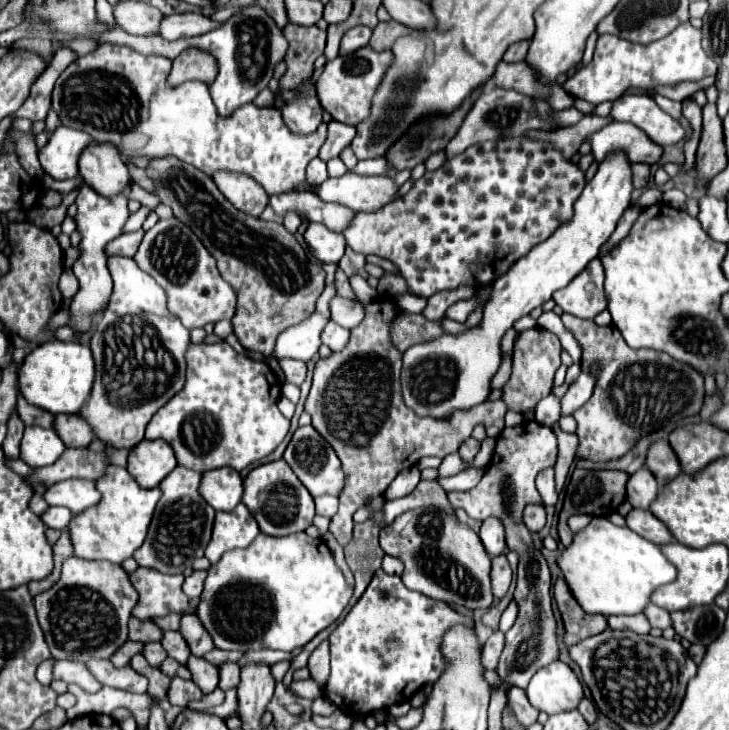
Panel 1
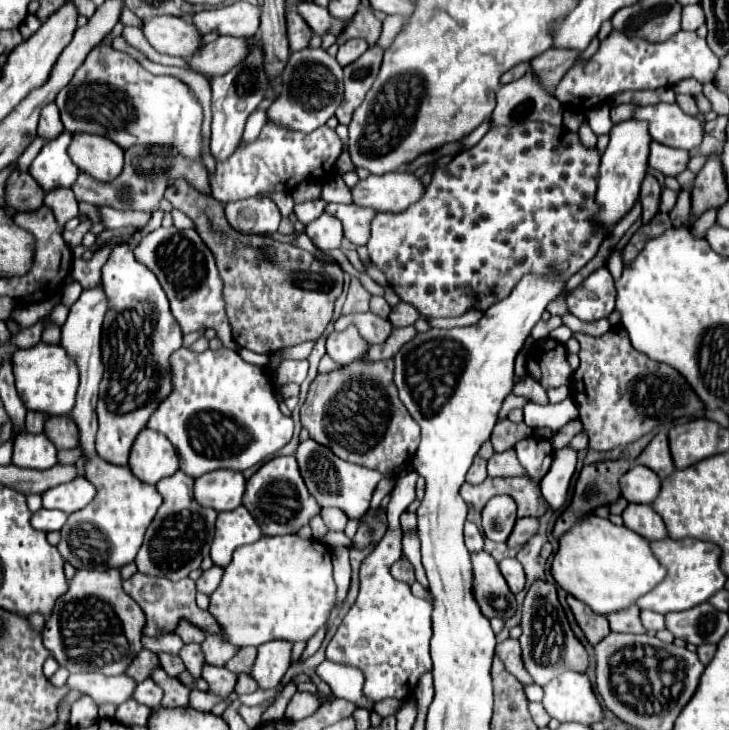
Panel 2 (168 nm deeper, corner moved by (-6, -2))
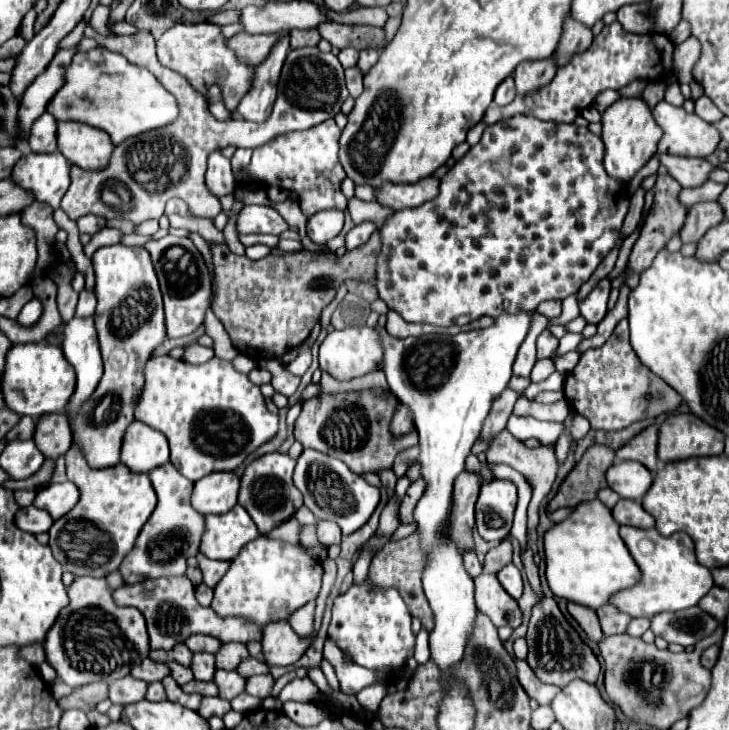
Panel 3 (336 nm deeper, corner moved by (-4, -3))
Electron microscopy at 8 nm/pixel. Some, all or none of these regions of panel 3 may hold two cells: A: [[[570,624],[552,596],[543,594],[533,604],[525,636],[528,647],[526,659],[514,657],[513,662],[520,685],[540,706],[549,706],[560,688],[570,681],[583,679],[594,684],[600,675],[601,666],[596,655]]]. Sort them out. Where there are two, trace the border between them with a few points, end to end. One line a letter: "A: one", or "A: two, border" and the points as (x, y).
A: two, border (525, 659), (527, 665), (537, 678), (542, 682), (559, 688)

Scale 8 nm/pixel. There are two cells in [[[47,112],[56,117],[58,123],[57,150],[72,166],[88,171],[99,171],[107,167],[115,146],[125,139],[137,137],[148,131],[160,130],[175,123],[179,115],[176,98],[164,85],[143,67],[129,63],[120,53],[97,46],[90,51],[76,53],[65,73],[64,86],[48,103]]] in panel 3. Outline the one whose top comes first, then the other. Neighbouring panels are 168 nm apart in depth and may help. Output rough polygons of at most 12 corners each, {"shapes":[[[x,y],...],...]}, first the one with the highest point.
{"shapes":[[[97,46],[76,53],[48,103],[114,146],[175,123],[176,98]],[[59,122],[57,150],[72,166],[107,167],[106,131]]]}

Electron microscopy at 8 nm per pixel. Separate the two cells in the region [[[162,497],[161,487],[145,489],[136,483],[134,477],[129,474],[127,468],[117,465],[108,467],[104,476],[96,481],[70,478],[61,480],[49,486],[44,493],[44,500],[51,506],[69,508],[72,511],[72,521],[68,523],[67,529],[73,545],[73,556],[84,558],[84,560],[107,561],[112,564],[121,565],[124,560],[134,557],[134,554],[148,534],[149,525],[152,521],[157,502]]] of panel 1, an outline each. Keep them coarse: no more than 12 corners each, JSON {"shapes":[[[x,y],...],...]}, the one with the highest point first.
{"shapes":[[[109,466],[100,502],[67,526],[73,556],[121,565],[144,544],[161,487]],[[70,478],[49,486],[49,507],[75,515],[98,504],[95,481]]]}

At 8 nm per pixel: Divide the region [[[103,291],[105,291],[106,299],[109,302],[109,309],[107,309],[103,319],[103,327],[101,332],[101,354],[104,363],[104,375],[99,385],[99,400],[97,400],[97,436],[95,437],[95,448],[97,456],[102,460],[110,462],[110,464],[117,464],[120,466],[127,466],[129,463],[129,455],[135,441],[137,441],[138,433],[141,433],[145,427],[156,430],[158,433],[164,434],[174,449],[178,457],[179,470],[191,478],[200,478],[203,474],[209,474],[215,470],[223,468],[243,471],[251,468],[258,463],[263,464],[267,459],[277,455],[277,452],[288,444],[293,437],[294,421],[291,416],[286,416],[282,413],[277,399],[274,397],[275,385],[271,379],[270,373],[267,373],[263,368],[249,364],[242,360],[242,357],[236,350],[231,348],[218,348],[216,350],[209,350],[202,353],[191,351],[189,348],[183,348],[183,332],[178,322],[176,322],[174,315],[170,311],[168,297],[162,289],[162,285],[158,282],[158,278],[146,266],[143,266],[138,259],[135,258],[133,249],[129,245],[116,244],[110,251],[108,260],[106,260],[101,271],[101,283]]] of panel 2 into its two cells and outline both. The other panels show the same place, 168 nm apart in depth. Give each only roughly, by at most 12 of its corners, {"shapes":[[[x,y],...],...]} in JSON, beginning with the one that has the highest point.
{"shapes":[[[116,244],[95,448],[127,466],[183,344],[158,278]],[[181,347],[147,427],[200,478],[277,455],[294,421],[236,350]]]}

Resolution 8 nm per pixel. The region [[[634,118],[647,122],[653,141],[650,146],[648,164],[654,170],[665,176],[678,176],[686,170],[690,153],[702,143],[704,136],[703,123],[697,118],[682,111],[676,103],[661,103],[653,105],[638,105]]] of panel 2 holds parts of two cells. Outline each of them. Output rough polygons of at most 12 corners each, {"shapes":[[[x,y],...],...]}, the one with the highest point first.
{"shapes":[[[676,103],[638,105],[653,141],[670,148],[700,146],[697,116]],[[652,141],[648,164],[665,176],[686,170],[689,150]]]}

